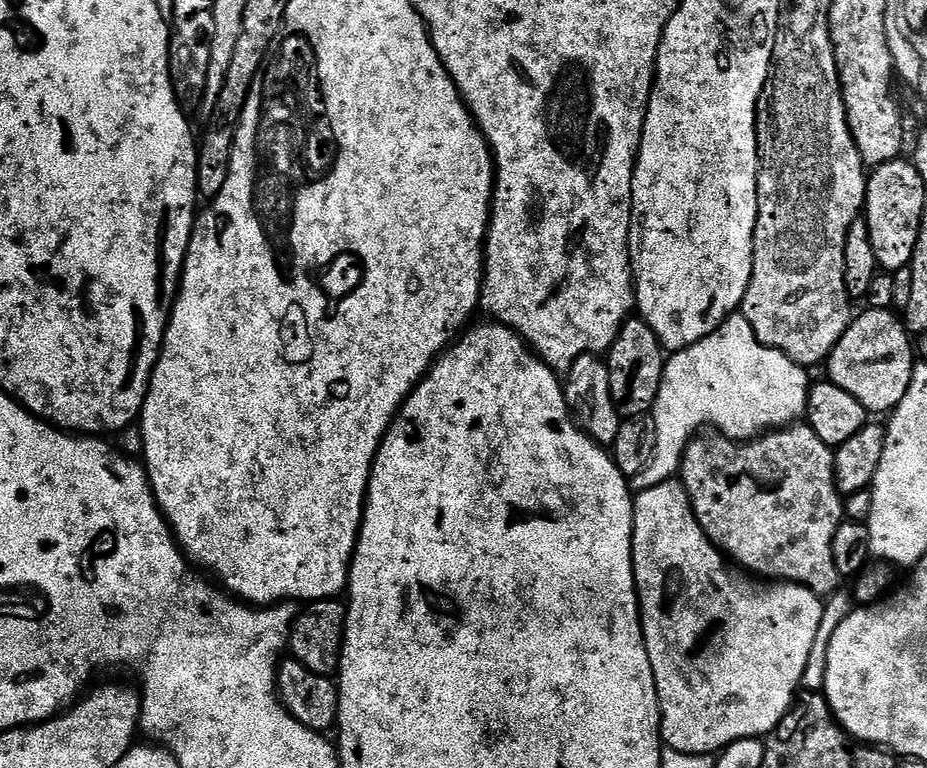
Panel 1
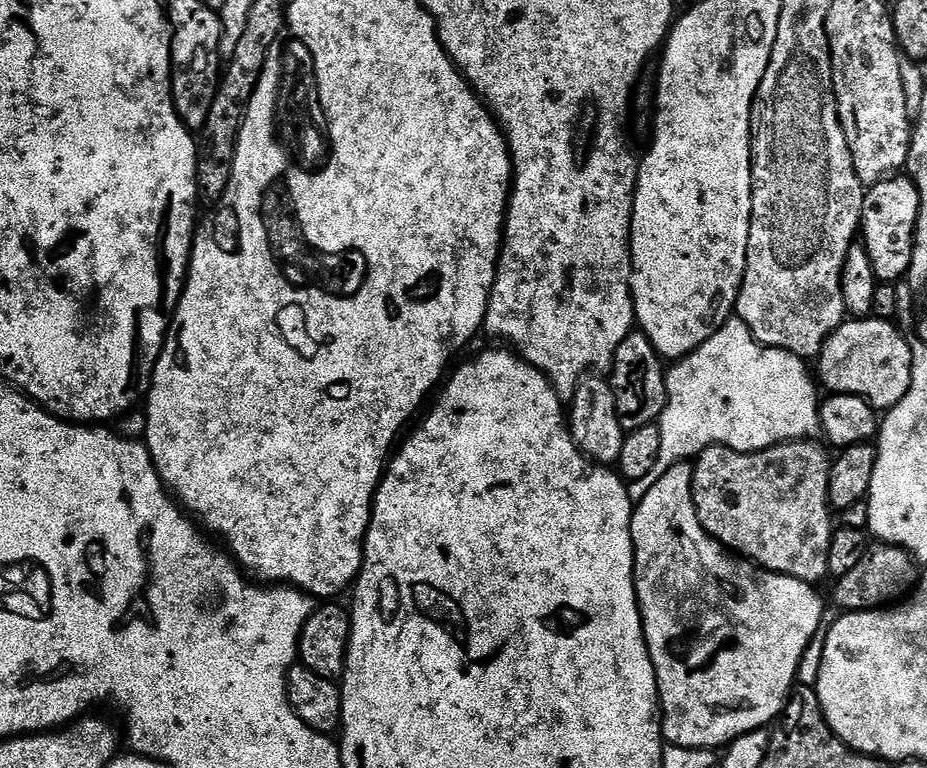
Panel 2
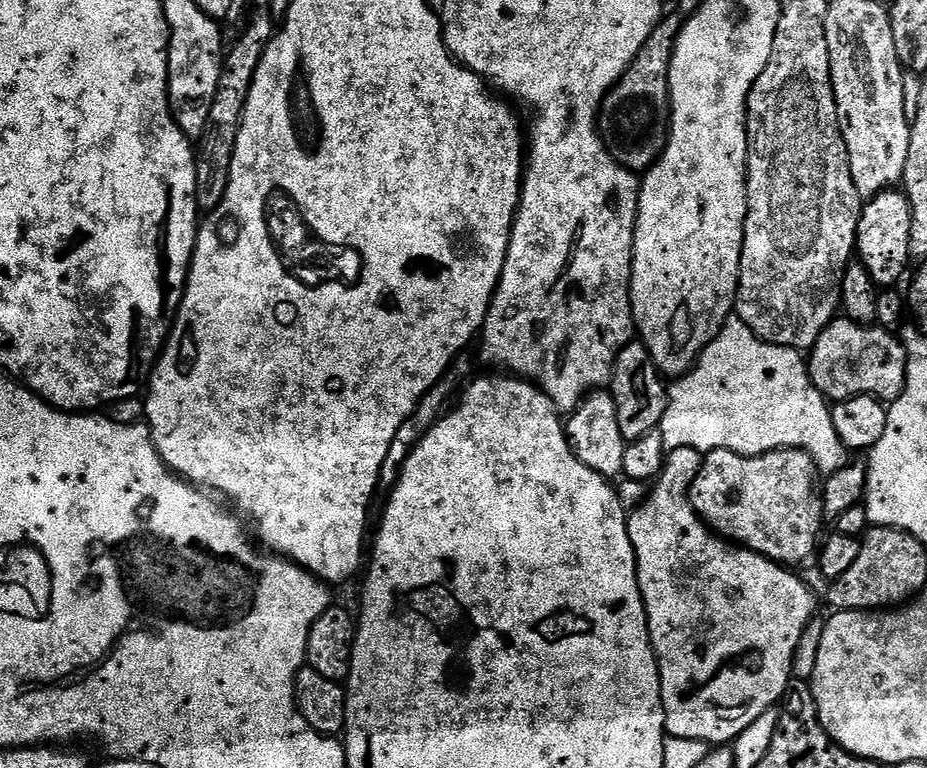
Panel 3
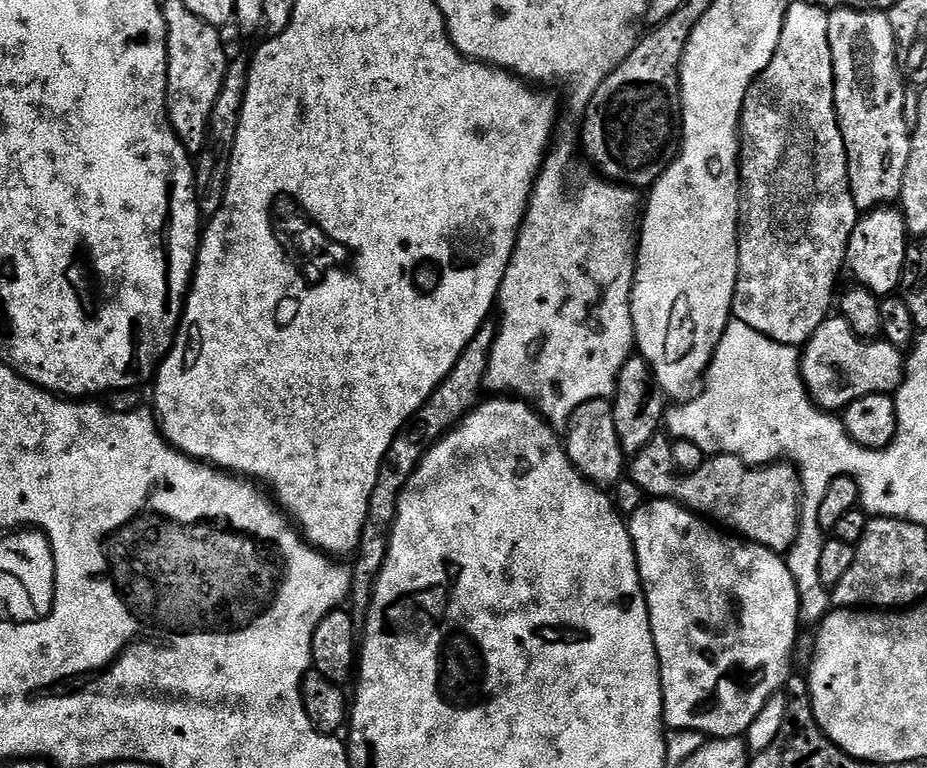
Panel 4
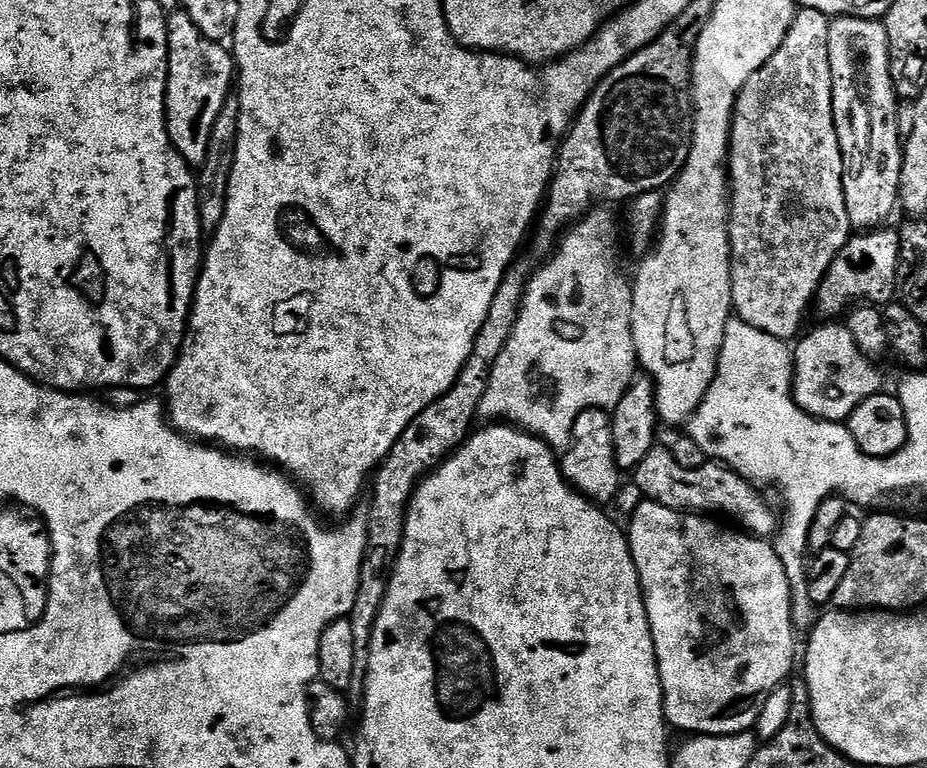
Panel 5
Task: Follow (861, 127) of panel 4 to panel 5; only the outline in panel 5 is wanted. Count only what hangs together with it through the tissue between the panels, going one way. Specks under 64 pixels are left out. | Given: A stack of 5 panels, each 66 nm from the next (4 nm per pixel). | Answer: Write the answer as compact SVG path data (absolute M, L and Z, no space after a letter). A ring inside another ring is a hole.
M838 16L829 23L830 38L830 70L832 71L832 109L834 110L834 126L838 130L840 149L844 159L844 193L846 194L846 212L850 218L853 229L871 230L889 223L892 211L897 211L900 203L900 179L902 178L902 162L904 161L904 146L900 135L900 109L896 87L890 74L890 42L888 32L884 29L880 20L867 20L857 16Z

